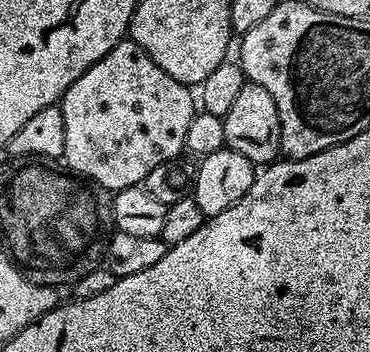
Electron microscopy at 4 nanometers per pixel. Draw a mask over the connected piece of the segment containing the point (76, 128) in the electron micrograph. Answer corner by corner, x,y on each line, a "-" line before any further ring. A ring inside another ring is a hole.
123,39
110,53
103,55
99,63
83,71
83,75
71,83
59,108
63,115
63,131
67,131
64,164
69,164
74,174
88,179
94,186
118,191
140,186
159,163
167,163
167,159
175,159
186,152
187,127
191,127
195,112
195,93
190,86
179,83
179,79
171,79
143,47
131,39

